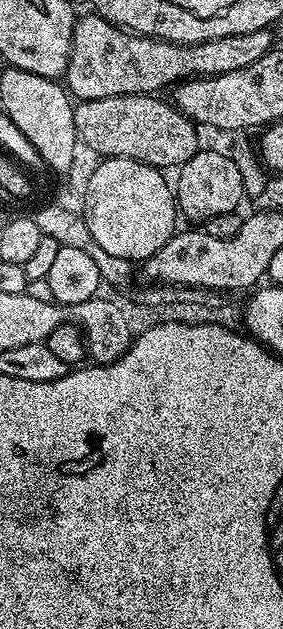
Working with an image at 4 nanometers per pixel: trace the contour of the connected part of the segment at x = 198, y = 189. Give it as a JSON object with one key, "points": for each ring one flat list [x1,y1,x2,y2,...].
{"points":[[199,148,183,166,177,167,176,174,178,179,172,182,174,201,179,215,190,221,187,223,202,224,212,216,233,214,244,199,240,168,229,153,221,154,218,150]]}

